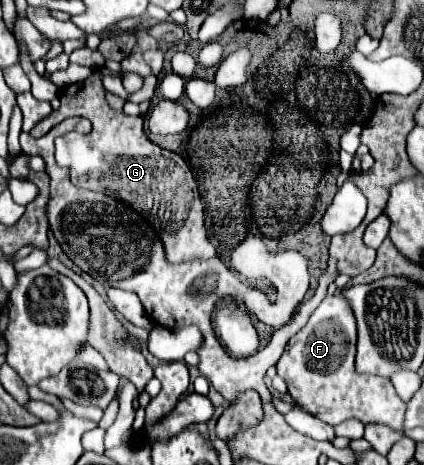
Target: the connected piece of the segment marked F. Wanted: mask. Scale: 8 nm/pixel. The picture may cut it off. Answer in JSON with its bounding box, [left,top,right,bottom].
[276,296,406,430]

